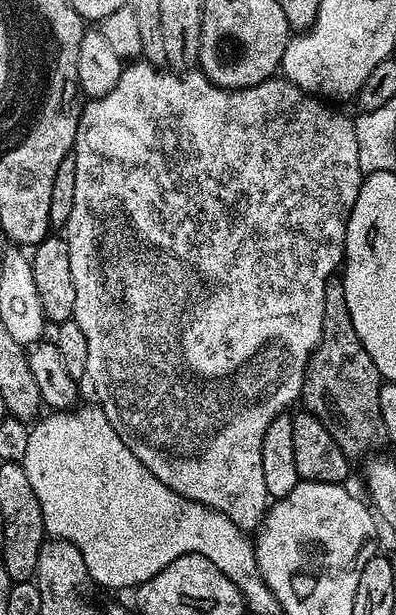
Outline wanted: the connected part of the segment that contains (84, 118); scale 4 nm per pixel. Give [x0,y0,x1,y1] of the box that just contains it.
[64,59,363,531]

